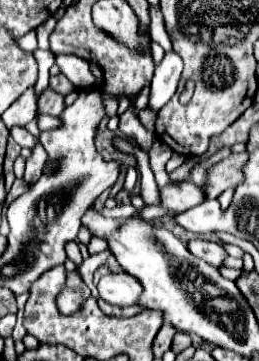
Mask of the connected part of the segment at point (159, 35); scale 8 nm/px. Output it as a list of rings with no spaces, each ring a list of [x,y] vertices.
[[[149,27],[149,35],[151,35],[151,41],[159,43],[159,45],[163,47],[163,51],[165,51],[165,53],[173,49],[173,47],[171,47],[171,39],[169,39],[169,35],[167,35],[165,27]]]

